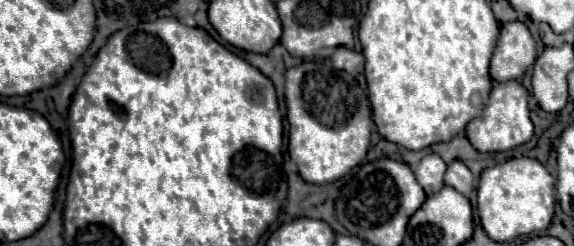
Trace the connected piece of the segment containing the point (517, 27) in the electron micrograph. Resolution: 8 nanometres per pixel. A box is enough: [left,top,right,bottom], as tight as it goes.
[490,20,536,82]

